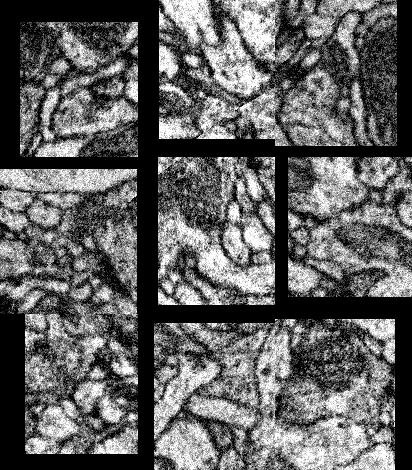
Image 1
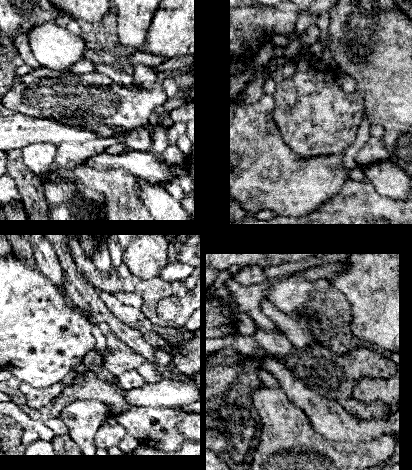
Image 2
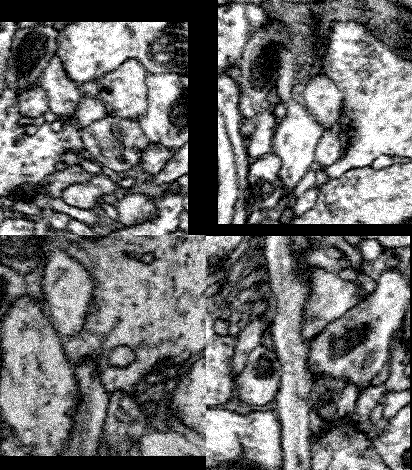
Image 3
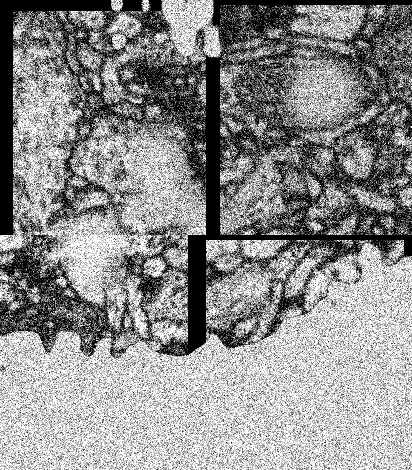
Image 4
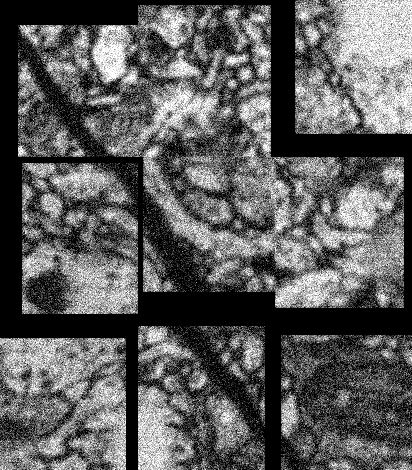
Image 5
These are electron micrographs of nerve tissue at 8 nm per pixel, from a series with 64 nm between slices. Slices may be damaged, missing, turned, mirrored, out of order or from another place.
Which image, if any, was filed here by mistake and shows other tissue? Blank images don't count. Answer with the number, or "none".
3

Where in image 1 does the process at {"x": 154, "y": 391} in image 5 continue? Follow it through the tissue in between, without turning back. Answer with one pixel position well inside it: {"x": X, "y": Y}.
{"x": 167, "y": 373}

